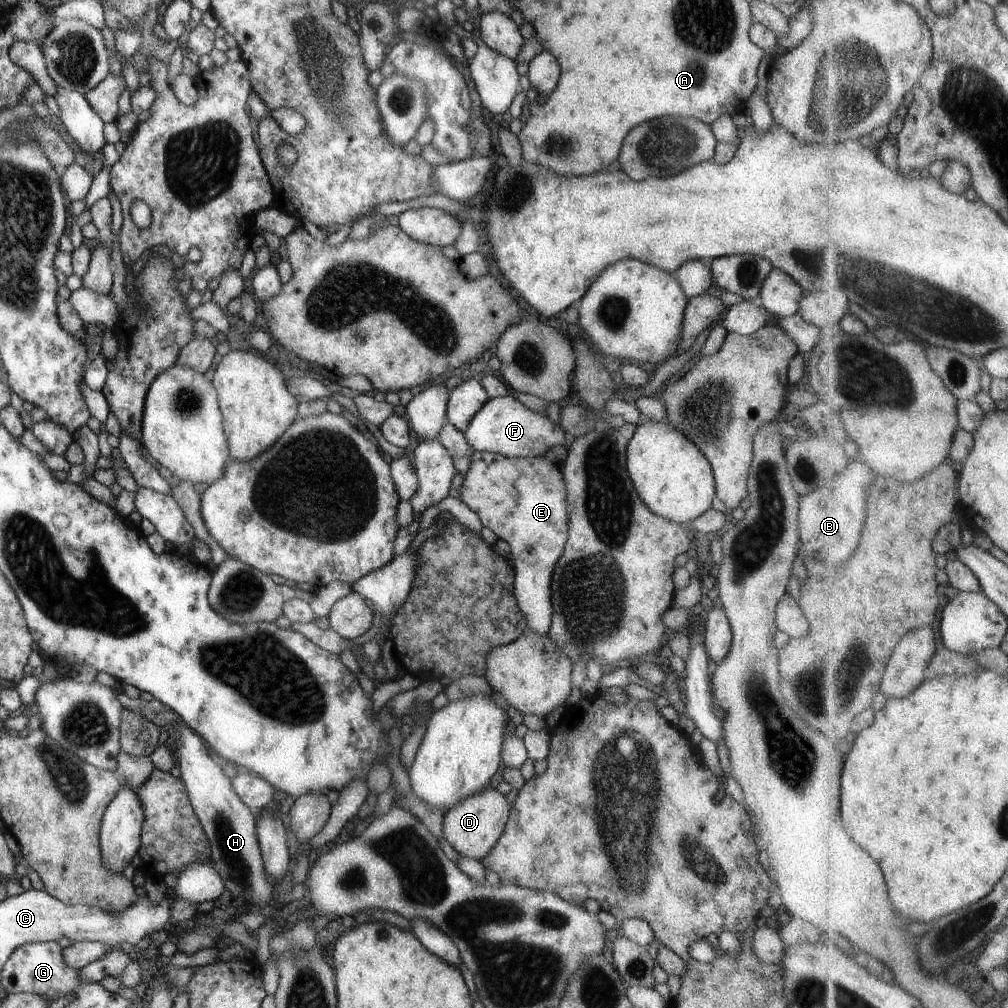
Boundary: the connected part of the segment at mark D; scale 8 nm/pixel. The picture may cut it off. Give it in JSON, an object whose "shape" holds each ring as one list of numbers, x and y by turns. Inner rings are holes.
{"shape":[[485,786,475,794,450,806,442,815,442,836,457,852,473,860,480,858,495,844,508,819,509,805,505,795]]}

